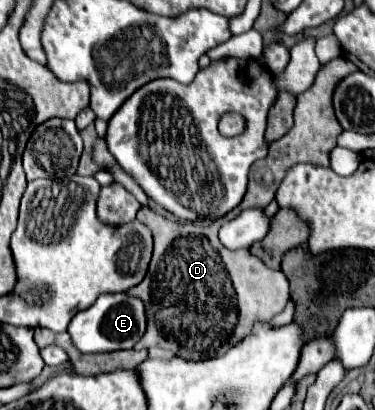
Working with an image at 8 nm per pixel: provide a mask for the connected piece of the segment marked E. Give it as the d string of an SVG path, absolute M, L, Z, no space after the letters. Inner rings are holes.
M126 293L116 295L100 295L98 301L76 313L70 321L70 339L80 353L108 353L120 349L132 349L146 329L144 305L140 299L128 297Z

